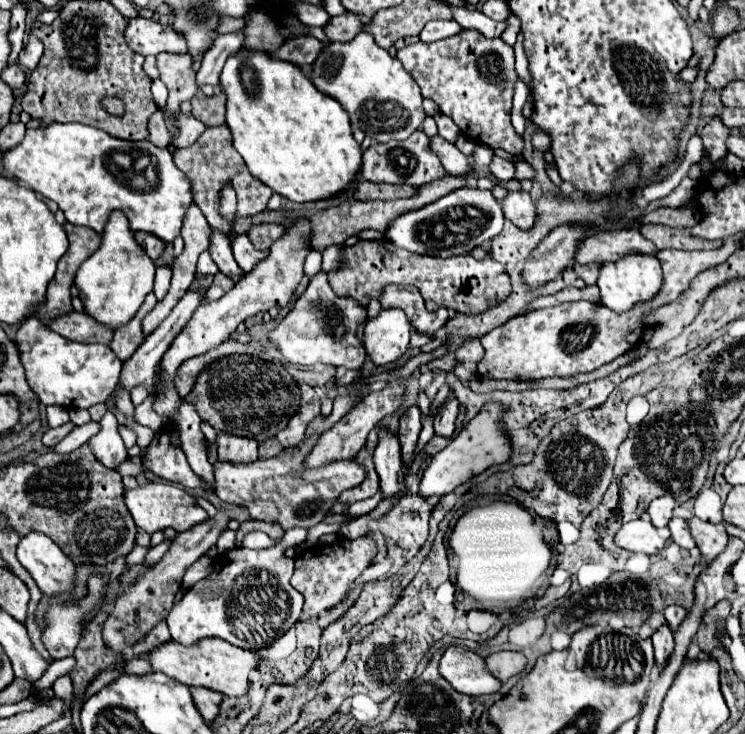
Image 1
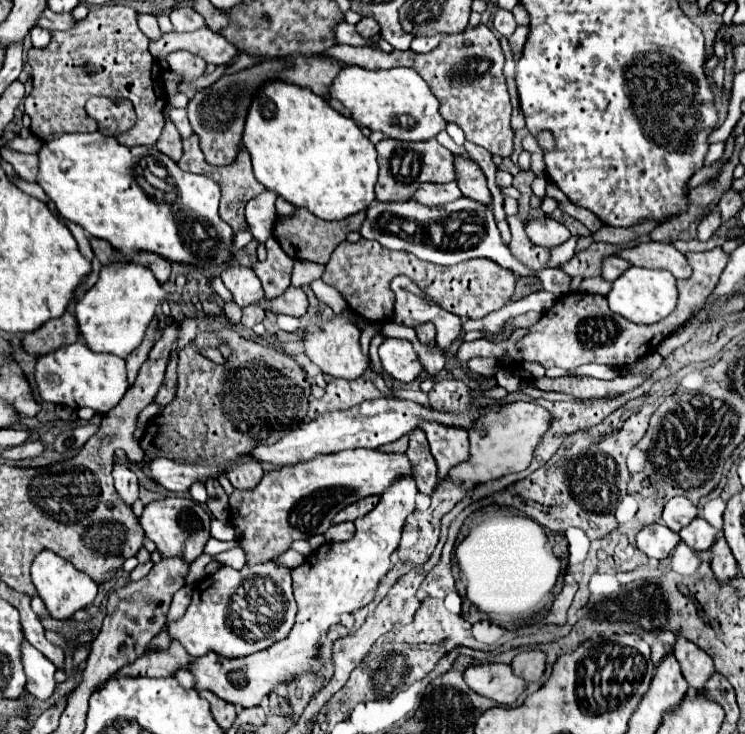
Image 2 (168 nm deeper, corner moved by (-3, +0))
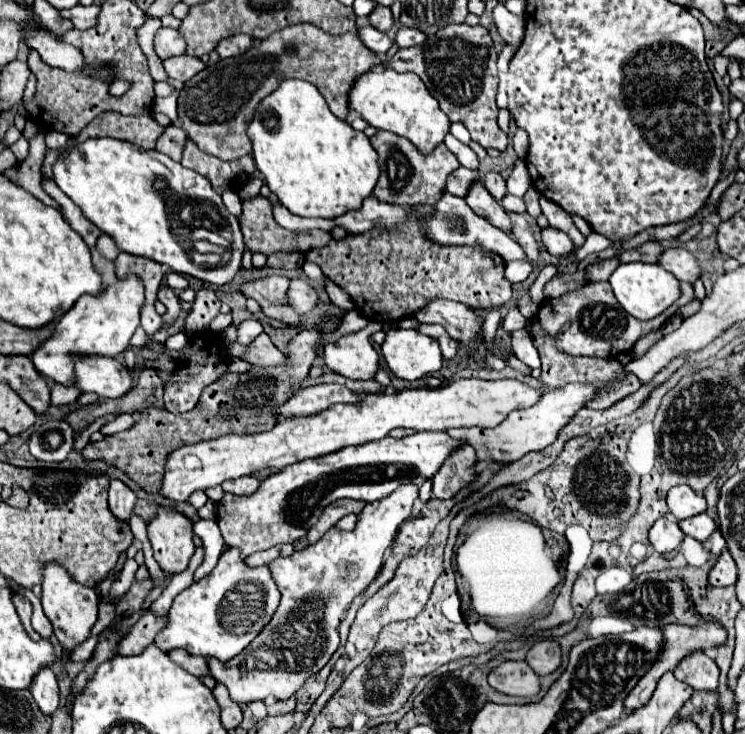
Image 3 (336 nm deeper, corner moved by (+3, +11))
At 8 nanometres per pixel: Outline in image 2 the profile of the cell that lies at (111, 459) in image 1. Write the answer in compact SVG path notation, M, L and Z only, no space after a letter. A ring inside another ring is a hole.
M114 463L112 477L114 477L114 485L116 485L118 495L128 505L132 505L136 501L136 497L138 497L138 477L134 475L134 471L124 463Z

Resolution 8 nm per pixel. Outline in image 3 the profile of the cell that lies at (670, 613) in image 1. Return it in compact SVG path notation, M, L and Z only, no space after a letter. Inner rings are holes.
M694 652L692 656L684 658L678 668L674 670L674 676L686 684L690 684L696 690L712 692L718 686L720 670L714 660L710 660L704 652Z

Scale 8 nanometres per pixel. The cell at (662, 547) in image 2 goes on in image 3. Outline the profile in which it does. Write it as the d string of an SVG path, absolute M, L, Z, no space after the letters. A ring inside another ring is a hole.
M660 518L654 522L654 526L650 528L650 544L654 546L654 550L658 554L670 554L674 552L682 540L684 540L684 532L680 530L680 526L676 522L672 522L670 518Z

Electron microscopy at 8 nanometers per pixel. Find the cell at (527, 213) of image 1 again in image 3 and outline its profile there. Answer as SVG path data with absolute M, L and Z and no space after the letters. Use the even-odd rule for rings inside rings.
M544 228L542 230L542 242L546 250L556 258L566 258L574 252L574 242L568 238L568 234L556 230L556 228Z

